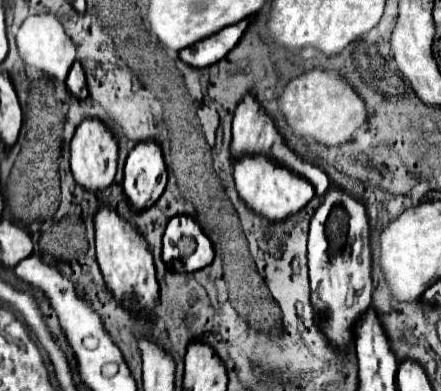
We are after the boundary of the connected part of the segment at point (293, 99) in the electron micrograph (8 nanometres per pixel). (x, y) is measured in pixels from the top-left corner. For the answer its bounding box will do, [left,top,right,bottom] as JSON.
[279,68,367,146]

